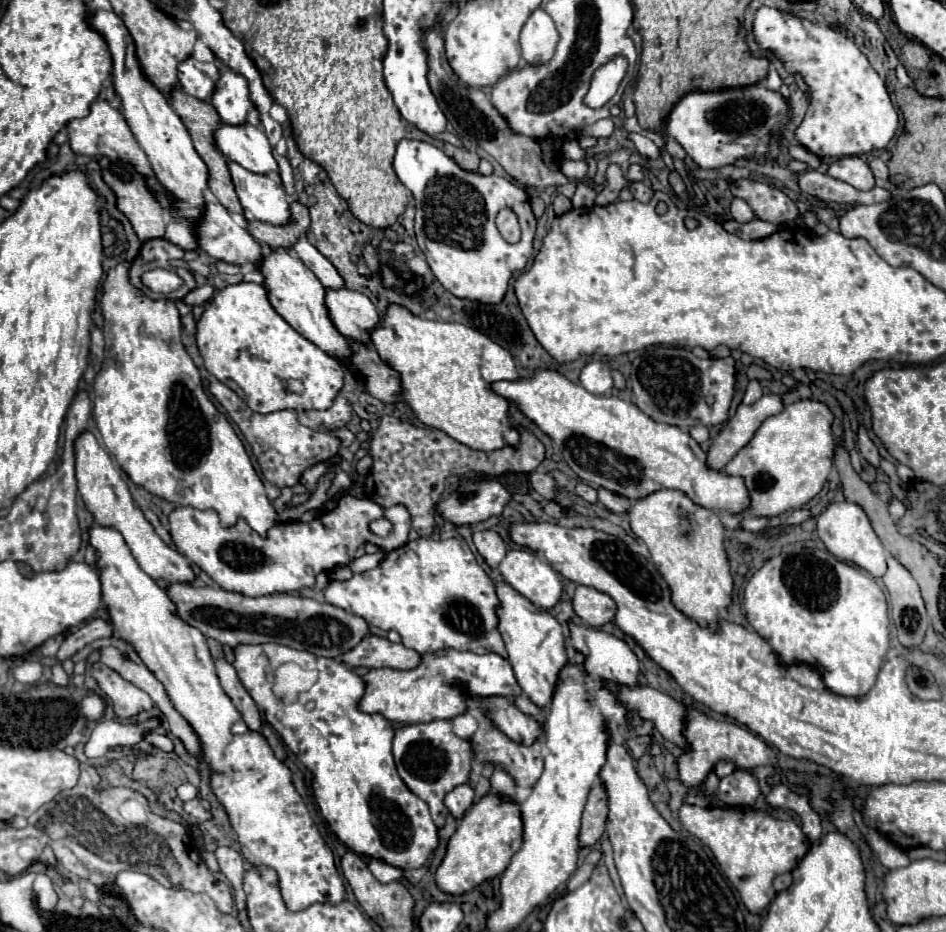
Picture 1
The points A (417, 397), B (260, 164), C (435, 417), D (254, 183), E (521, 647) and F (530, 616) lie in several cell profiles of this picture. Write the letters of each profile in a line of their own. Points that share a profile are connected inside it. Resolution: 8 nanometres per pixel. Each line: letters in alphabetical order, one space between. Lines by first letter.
A C
B
D
E F

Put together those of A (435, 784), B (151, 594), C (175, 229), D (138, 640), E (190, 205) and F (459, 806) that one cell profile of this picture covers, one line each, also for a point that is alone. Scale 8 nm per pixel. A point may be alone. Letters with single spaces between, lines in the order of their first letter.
A
B D
C E
F

